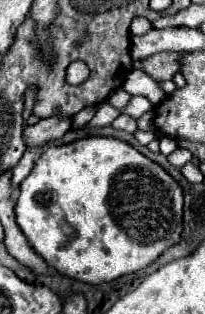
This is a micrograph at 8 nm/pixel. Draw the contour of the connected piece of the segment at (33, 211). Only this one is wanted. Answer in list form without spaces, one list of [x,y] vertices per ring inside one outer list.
[[[90,136],[72,144],[50,144],[20,184],[16,222],[28,244],[60,274],[100,284],[150,266],[164,250],[180,242],[184,230],[180,184],[130,144]]]

